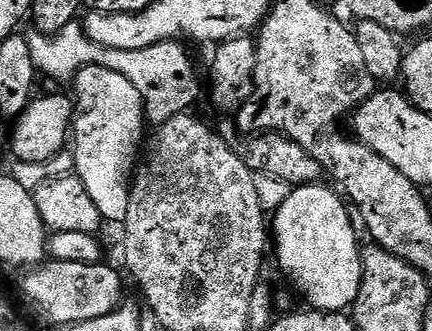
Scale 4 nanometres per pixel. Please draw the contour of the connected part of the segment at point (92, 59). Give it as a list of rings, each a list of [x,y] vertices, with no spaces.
[[[78,20],[55,34],[27,33],[26,39],[32,52],[32,64],[39,75],[47,74],[58,82],[70,84],[82,69],[100,65],[127,77],[142,97],[147,123],[161,124],[178,114],[185,114],[198,98],[198,74],[181,41],[158,42],[152,48],[139,50],[104,48],[86,35],[83,23]]]

